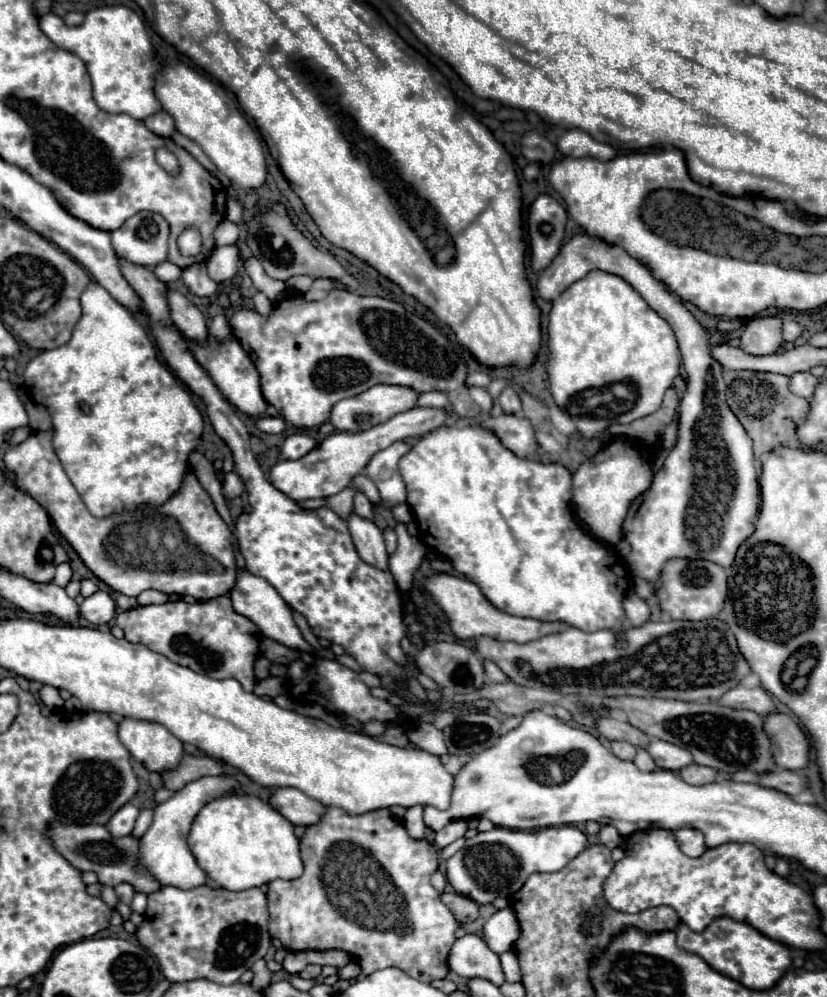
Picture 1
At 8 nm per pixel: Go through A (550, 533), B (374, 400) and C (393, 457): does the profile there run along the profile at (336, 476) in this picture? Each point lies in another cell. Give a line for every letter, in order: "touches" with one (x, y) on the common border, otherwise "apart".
A: touches (430, 432)
B: touches (377, 424)
C: touches (381, 450)

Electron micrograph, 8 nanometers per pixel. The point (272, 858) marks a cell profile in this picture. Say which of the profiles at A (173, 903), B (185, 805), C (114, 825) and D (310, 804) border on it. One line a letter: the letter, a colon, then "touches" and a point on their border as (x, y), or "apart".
A: touches (235, 891)
B: touches (190, 829)
C: apart
D: touches (280, 813)

